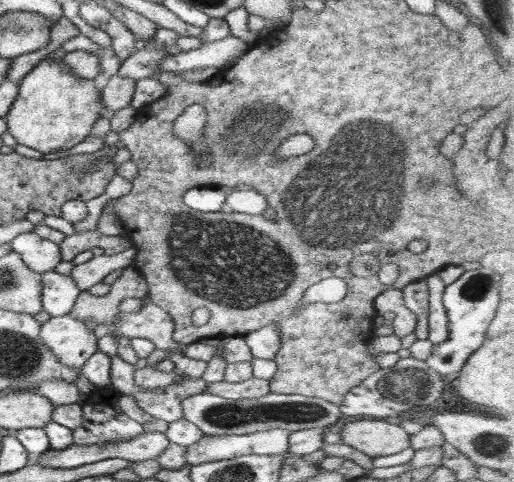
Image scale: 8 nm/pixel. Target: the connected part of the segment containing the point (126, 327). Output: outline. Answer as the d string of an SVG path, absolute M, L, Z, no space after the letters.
M147 303L139 311L121 312L114 323L114 329L105 324L97 324L94 334L99 339L116 331L119 335L147 339L157 349L185 349L187 345L174 340L174 329L173 316L167 310Z

